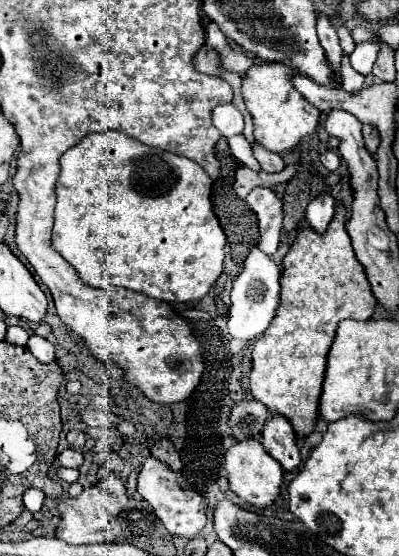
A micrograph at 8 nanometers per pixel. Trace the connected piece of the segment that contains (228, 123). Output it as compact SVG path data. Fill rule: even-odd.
M220 105L212 111L212 121L216 125L216 129L224 135L224 137L234 137L240 135L244 129L244 117L242 113L232 105Z

